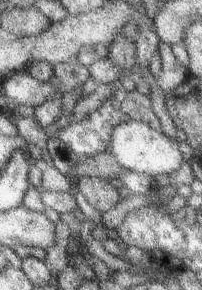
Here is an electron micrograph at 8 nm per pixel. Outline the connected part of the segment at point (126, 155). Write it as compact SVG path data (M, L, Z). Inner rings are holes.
M127 121L112 128L104 151L112 156L121 170L156 178L161 174L171 175L184 162L176 143L166 138L158 128L139 121Z

